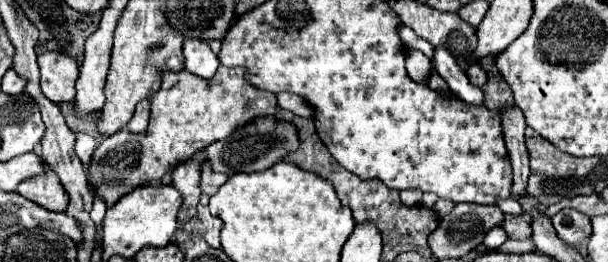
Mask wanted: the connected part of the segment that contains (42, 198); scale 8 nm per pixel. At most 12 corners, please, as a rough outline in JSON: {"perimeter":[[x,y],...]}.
{"perimeter":[[48,168],[16,192],[48,210],[64,212],[68,194]]}

